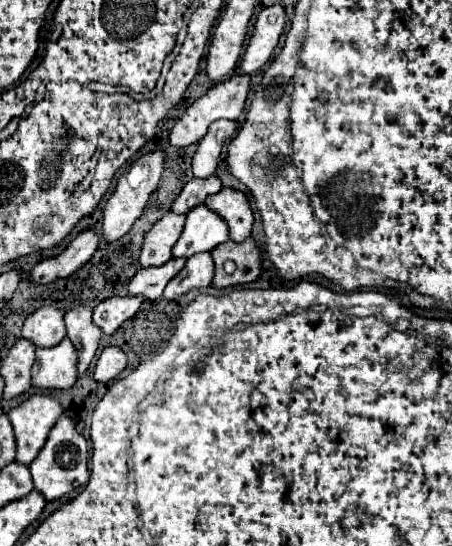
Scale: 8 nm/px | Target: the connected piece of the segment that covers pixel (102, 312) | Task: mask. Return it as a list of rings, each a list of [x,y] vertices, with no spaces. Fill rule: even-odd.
[[[125,295],[125,297],[109,297],[105,301],[101,301],[95,309],[93,309],[93,321],[101,327],[103,333],[115,333],[123,321],[131,319],[141,303],[145,299],[141,295]]]

